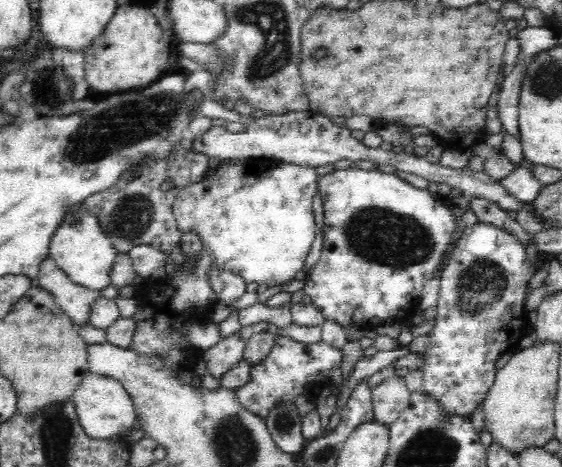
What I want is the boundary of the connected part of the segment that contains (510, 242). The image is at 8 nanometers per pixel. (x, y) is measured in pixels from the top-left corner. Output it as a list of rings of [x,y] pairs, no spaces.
[[[478,222],[468,226],[457,240],[457,245],[439,274],[437,285],[436,317],[430,331],[424,335],[422,359],[422,383],[419,391],[431,399],[443,415],[471,419],[486,401],[488,393],[496,381],[498,367],[496,361],[511,349],[518,348],[522,339],[532,331],[530,325],[529,302],[532,296],[532,279],[538,273],[538,264],[529,259],[526,246],[508,233],[508,230],[495,225]]]

